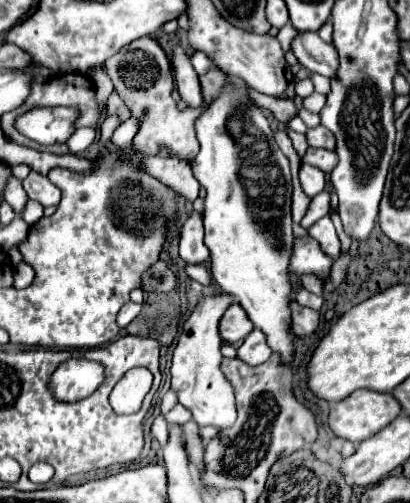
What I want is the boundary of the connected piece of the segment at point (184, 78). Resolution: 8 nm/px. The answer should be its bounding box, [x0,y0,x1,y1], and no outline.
[172,47,204,109]

